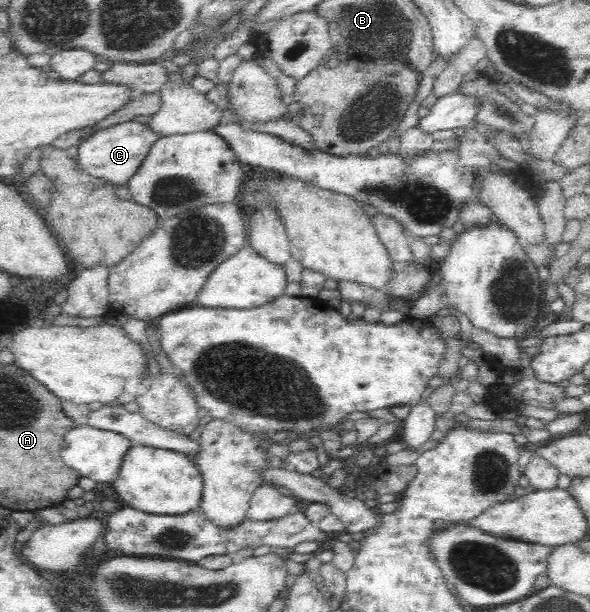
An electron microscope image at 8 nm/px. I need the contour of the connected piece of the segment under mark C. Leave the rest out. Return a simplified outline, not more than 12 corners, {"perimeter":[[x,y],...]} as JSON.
{"perimeter":[[133,120],[86,135],[77,166],[128,185],[163,136]]}

